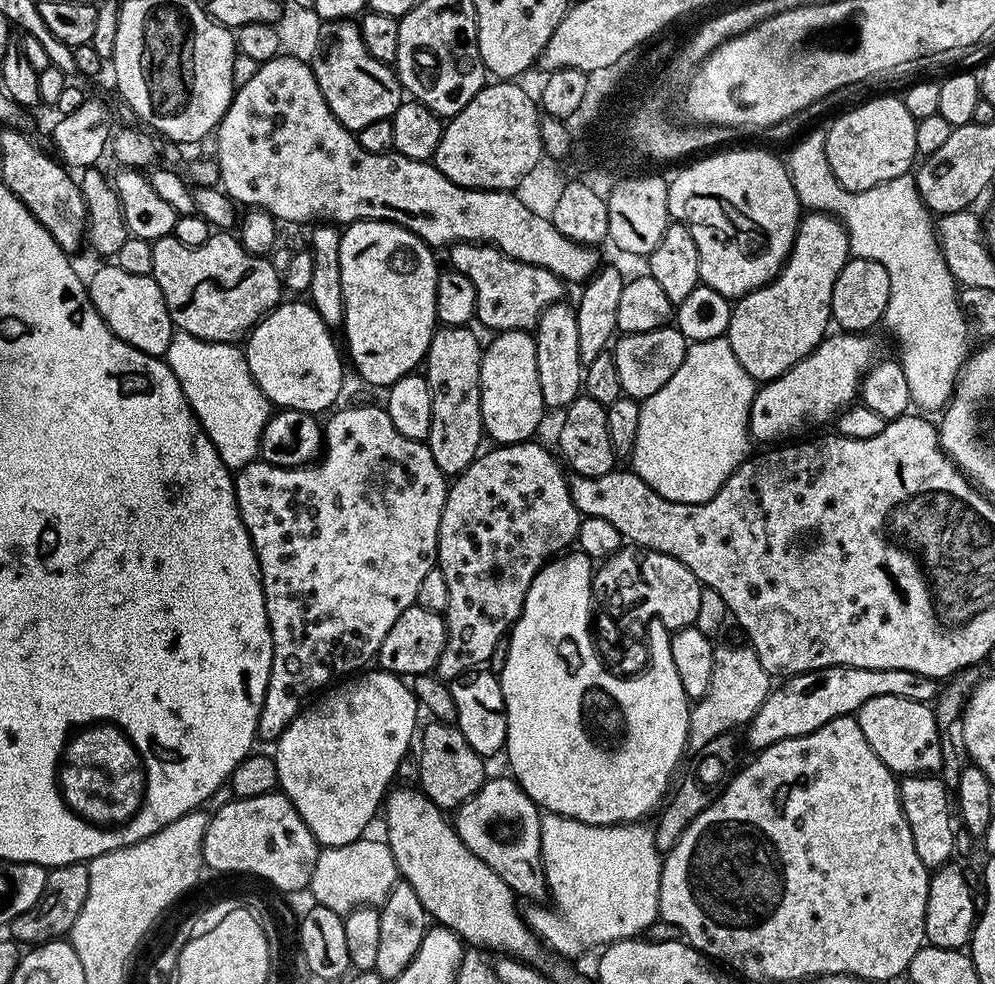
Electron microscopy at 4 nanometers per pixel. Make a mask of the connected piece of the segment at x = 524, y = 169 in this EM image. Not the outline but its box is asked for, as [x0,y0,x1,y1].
[434,82,545,190]

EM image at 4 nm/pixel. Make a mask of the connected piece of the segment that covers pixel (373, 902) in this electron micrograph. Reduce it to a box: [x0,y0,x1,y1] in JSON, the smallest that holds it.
[310,838,398,914]

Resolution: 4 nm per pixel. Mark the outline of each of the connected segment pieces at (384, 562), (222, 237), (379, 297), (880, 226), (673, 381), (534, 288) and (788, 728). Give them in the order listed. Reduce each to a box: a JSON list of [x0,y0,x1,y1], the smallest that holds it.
[[234,404,449,741],[151,231,282,344],[340,220,442,390],[786,131,970,409],[630,337,757,504],[447,244,565,332],[746,664,938,750]]

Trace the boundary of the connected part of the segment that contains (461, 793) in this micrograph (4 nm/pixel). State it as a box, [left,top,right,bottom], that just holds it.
[415,722,485,810]

